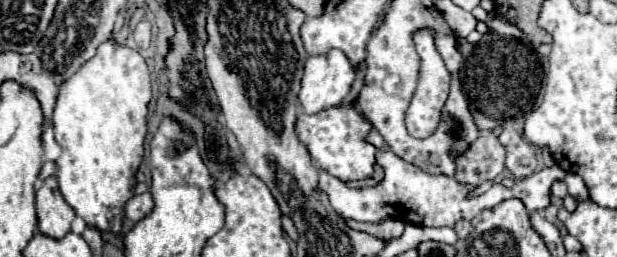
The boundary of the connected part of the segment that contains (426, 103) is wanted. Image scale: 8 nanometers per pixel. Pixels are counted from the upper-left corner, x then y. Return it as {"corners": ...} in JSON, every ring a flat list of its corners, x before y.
{"corners":[[416,30,414,32,414,44,421,59,420,74,418,74,418,88,414,92,414,98,406,110,406,128,410,136,414,138,428,138,434,134,434,130,440,124,442,118,442,106,446,104,446,98,450,94,450,72,436,49,436,34,434,30]]}

